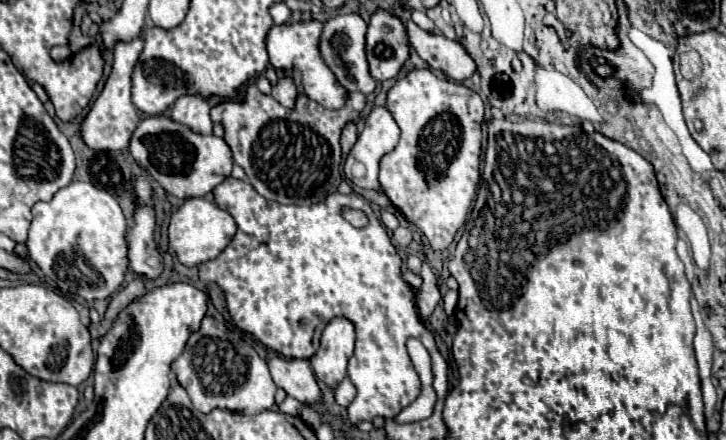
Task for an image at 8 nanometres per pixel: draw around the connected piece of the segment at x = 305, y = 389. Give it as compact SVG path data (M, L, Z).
M269 359L269 371L273 375L273 381L277 387L285 389L289 397L295 397L301 403L307 405L321 405L323 393L317 385L317 379L309 367L309 361L305 359Z

